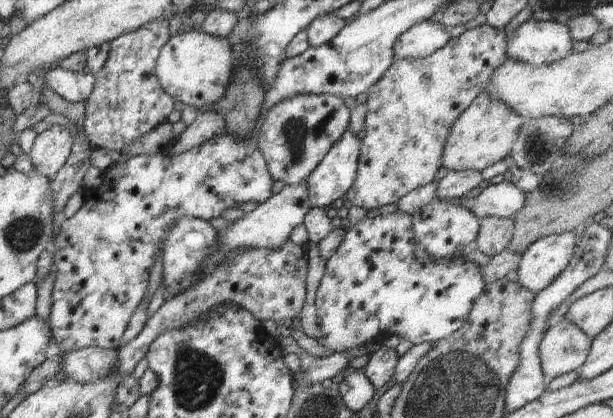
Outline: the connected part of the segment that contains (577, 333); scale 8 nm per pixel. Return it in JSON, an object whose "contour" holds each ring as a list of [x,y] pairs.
{"contour":[[[558,319],[546,331],[539,347],[541,370],[548,380],[580,369],[588,358],[592,340],[568,319]]]}

